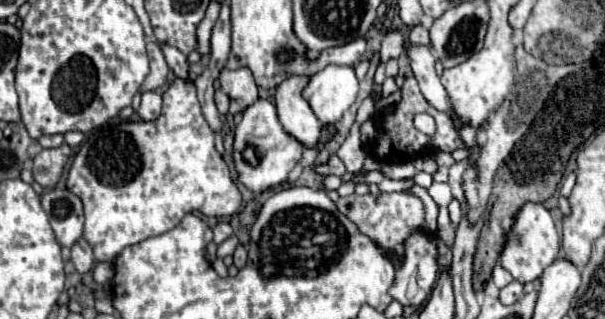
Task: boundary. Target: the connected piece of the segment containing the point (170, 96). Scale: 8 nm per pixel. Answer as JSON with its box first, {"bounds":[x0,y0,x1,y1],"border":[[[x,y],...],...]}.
{"bounds":[67,79,241,263],"border":[[[175,79],[175,83],[163,93],[163,111],[155,121],[121,121],[89,133],[69,169],[67,189],[83,201],[83,237],[93,247],[95,259],[109,263],[115,261],[127,245],[167,233],[191,211],[201,211],[207,217],[231,217],[241,207],[241,193],[231,179],[229,167],[215,149],[213,131],[209,131],[201,113],[195,85],[183,79]]]}

